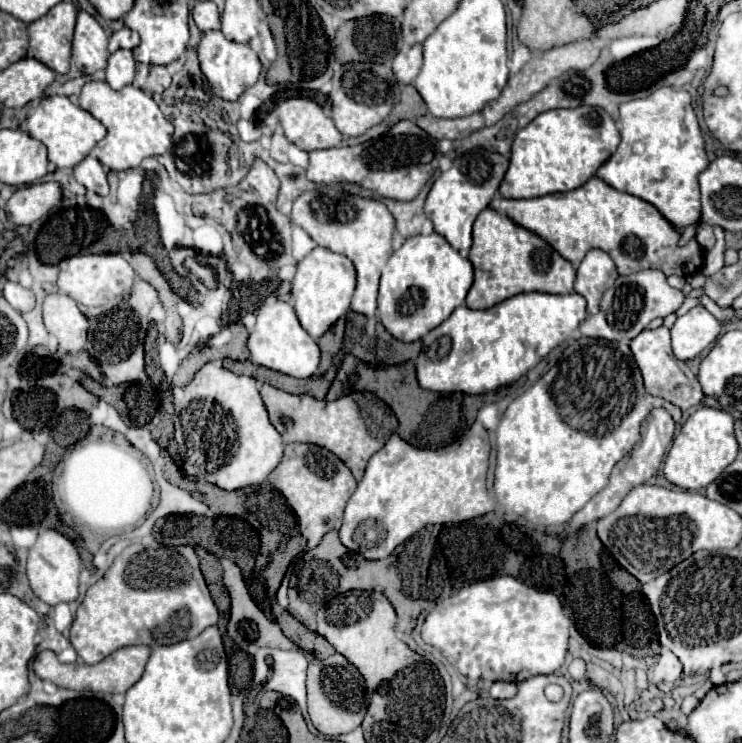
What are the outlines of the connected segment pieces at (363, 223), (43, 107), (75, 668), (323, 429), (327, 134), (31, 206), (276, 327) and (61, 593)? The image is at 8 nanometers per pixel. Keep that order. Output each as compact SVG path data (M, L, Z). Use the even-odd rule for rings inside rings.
M318 184L316 190L304 192L298 196L292 208L292 222L294 226L292 234L292 252L296 260L302 260L306 256L306 232L324 248L332 252L340 252L348 256L358 272L358 284L352 298L352 310L374 316L376 314L376 296L378 296L378 280L382 266L392 256L392 234L394 234L394 216L390 216L390 210L384 202L374 198L362 198L344 192L336 184Z
M48 96L42 98L40 104L28 114L28 134L46 144L48 160L58 168L74 168L104 136L106 128L100 120L96 120L90 112L72 104L68 96Z
M126 646L126 648L120 648L120 650L112 652L106 660L102 660L98 664L84 664L84 662L62 664L52 650L42 650L34 658L32 668L34 668L38 678L50 680L50 682L54 682L60 688L77 690L76 692L82 692L82 694L89 694L89 692L95 692L96 694L122 692L124 694L128 688L132 688L140 680L148 658L150 658L150 648L148 646Z
M262 384L260 392L270 414L270 422L282 434L284 444L310 442L324 446L352 470L356 480L362 480L370 456L378 452L398 430L398 420L392 408L372 392L346 394L334 402L316 400L310 394L290 394L270 384Z
M286 98L278 102L278 120L286 138L306 152L340 146L344 140L332 118L310 98Z
M38 182L18 188L6 202L6 214L10 222L30 226L42 218L50 208L58 206L62 200L62 190L58 182Z
M268 296L260 306L256 326L250 332L248 348L250 348L250 360L254 364L278 370L294 378L310 378L320 364L320 348L316 340L300 326L292 304L276 296Z
M40 528L38 540L30 548L30 554L28 554L26 574L28 574L28 580L30 580L30 588L34 590L34 594L42 602L46 602L50 606L56 606L60 602L76 600L78 598L80 566L82 566L80 554L78 554L76 546L66 536L62 536L56 530L50 530L50 528Z

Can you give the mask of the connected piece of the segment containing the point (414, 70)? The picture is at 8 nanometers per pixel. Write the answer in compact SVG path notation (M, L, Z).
M414 44L414 46L402 48L396 54L394 64L392 64L396 82L400 86L412 84L414 78L418 76L418 72L420 72L420 68L422 68L422 44Z

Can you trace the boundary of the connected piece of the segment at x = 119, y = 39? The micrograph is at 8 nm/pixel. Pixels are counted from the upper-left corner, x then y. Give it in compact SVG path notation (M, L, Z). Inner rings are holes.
M122 28L122 30L118 30L118 32L114 32L112 34L112 38L110 38L110 52L116 52L116 50L120 50L120 48L128 48L128 50L132 50L132 48L136 48L140 44L140 36L134 32L134 30L130 30L130 28Z

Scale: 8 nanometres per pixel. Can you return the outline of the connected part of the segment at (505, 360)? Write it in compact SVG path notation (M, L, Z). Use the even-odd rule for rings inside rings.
M522 292L504 302L498 302L486 310L472 310L468 306L458 306L446 322L430 330L422 338L422 352L416 360L418 382L424 390L432 392L464 392L464 394L484 394L500 386L516 382L530 368L534 368L552 348L568 340L578 324L586 318L586 300L572 294L548 294L548 292Z

